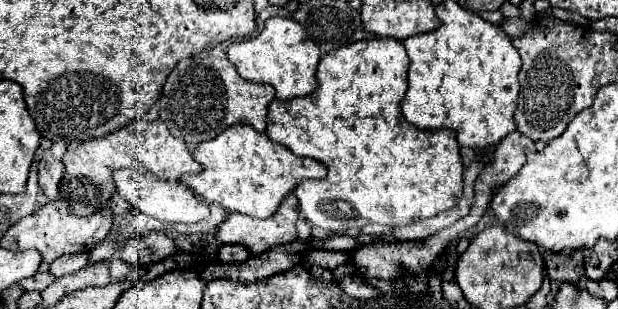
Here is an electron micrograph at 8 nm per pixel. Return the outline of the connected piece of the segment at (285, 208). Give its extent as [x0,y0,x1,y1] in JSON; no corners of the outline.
[217,194,299,256]

